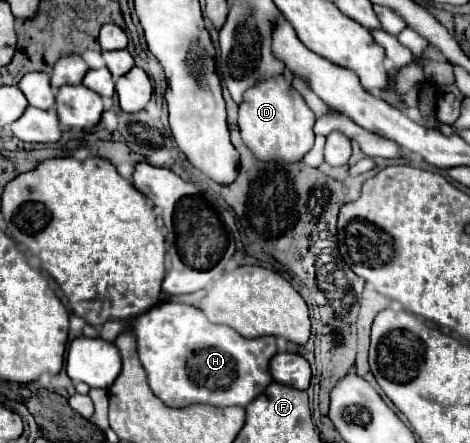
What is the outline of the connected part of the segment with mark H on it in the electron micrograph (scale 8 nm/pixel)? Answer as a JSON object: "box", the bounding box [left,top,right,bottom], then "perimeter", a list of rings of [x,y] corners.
{"box":[133,303,277,407],"perimeter":[[[181,303],[155,305],[151,307],[151,311],[139,315],[133,321],[133,333],[137,337],[139,359],[147,371],[149,387],[169,407],[187,407],[191,403],[207,403],[215,407],[245,407],[273,381],[269,373],[269,361],[277,353],[275,337],[245,339],[231,327],[209,323],[209,319],[197,307]]]}

